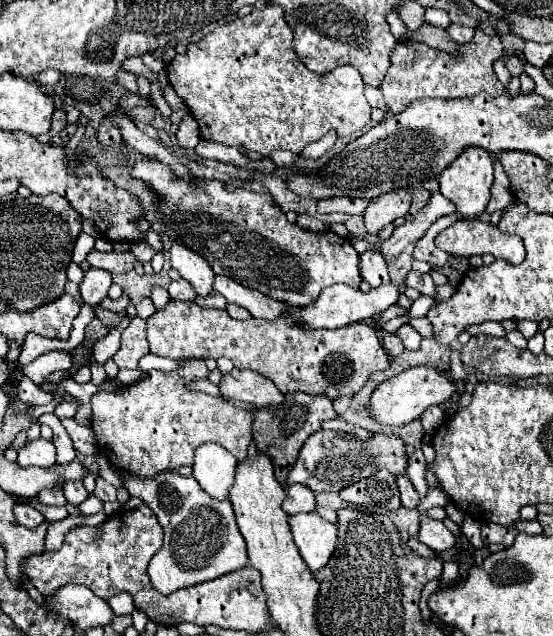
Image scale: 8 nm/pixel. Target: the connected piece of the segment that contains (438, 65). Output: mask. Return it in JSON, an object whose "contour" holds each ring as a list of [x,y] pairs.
{"contour":[[[475,30],[475,36],[467,44],[457,44],[457,54],[447,54],[443,50],[431,48],[427,44],[415,44],[413,40],[399,40],[391,52],[391,68],[381,84],[387,108],[391,114],[403,112],[413,100],[419,98],[465,98],[479,92],[491,96],[501,96],[505,86],[497,80],[493,72],[493,62],[503,56],[503,46],[499,36],[487,38],[483,30]]]}

